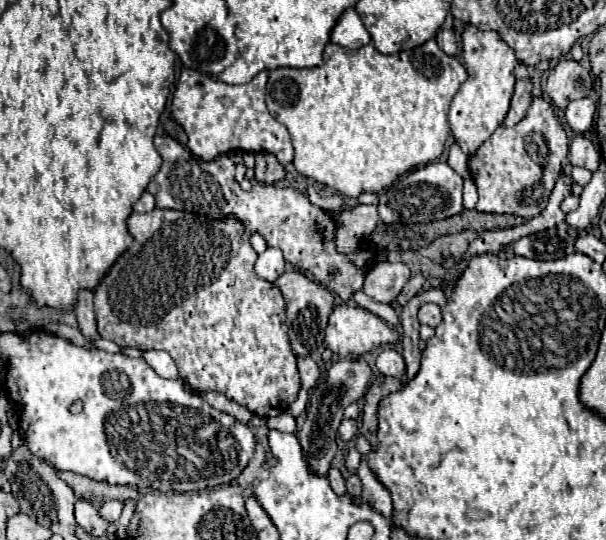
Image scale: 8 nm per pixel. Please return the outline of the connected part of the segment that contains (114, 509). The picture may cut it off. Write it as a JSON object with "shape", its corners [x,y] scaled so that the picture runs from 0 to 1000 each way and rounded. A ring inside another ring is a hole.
{"shape":[[[183,926],[163,937],[163,956],[170,956],[177,967],[190,967],[200,956],[200,944],[203,944],[203,930]]]}

